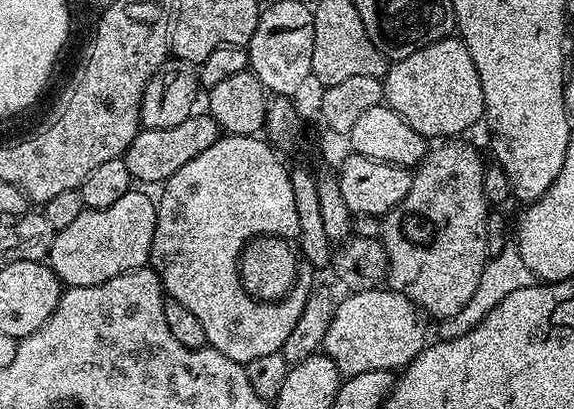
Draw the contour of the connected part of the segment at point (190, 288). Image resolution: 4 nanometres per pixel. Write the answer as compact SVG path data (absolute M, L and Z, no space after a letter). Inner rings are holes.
M222 135L203 154L191 158L187 166L179 166L160 189L161 200L156 201L157 221L151 242L151 267L161 279L161 287L168 299L183 302L207 334L207 345L219 350L227 358L246 365L251 358L279 352L291 335L307 298L314 291L314 269L305 266L298 271L297 280L285 297L276 302L262 302L247 295L241 284L239 261L245 245L258 236L296 237L299 233L299 210L295 210L295 190L291 186L291 172L277 157L274 145L268 139L256 136Z

